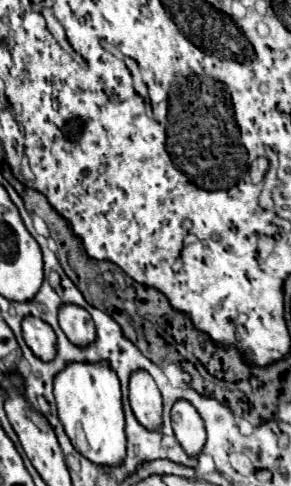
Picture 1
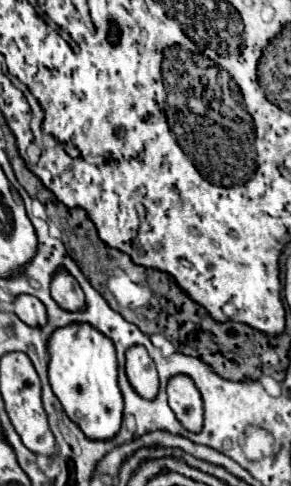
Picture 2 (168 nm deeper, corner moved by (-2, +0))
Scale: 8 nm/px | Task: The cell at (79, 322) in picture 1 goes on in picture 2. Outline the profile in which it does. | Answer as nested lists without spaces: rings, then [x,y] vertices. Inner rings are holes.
[[[60,271],[52,279],[52,299],[60,307],[66,307],[66,311],[84,311],[86,309],[84,291],[80,289],[78,281],[72,275],[68,275],[66,271]]]

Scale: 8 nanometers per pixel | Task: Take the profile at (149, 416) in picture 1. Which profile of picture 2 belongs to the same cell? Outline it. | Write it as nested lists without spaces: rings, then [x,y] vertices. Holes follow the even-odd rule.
[[[136,345],[126,351],[126,375],[130,385],[142,399],[154,399],[158,395],[158,373],[154,361],[148,357],[146,349]]]

